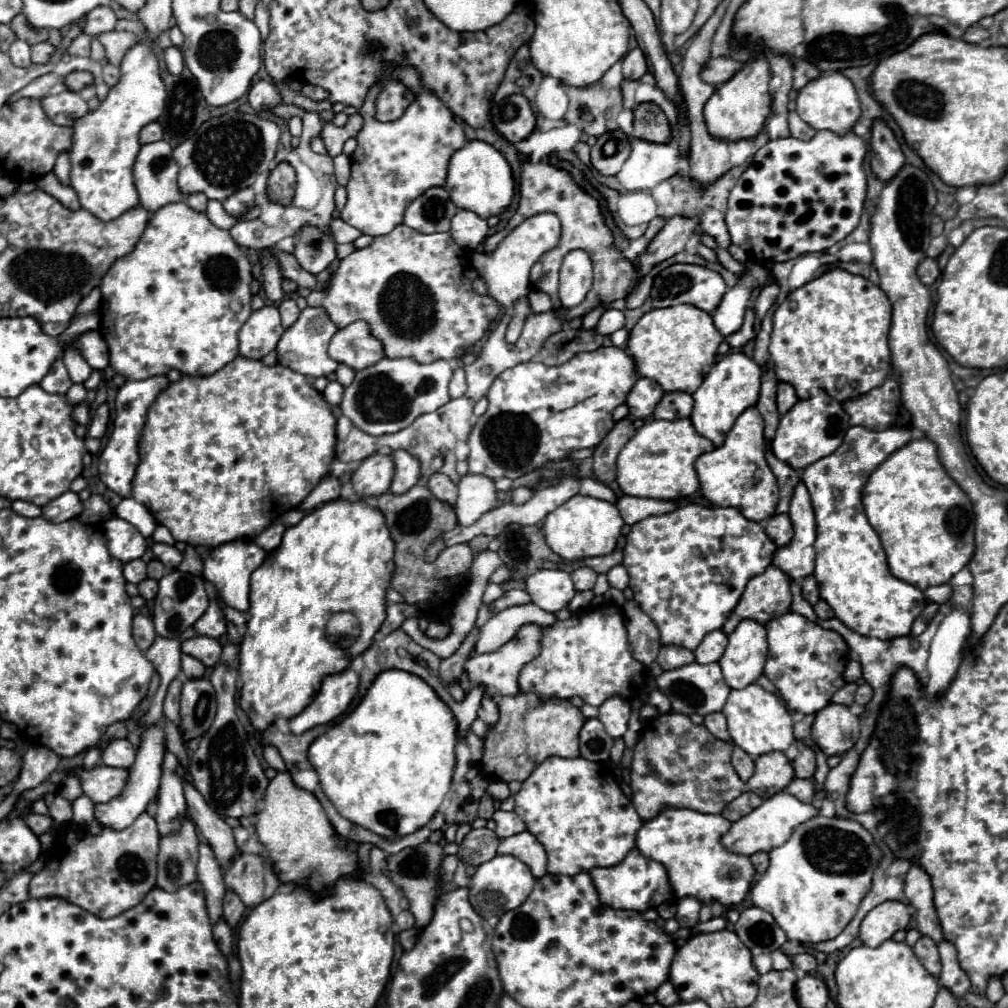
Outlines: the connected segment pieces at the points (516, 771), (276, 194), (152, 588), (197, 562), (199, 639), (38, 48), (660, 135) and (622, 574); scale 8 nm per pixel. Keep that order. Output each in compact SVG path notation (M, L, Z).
M519 691L517 695L501 697L499 721L487 729L479 767L485 775L505 783L525 781L547 757L579 757L579 731L583 723L583 713L569 699L553 697L543 701L533 691Z
M279 163L267 181L267 197L273 203L291 205L295 193L295 169L289 163Z
M143 579L143 583L139 583L137 585L137 589L139 589L139 595L143 597L143 599L153 599L155 595L157 595L157 589L159 589L159 585L157 585L157 581L155 579Z
M187 547L185 559L183 559L183 563L179 565L179 569L181 569L181 571L189 571L189 573L193 573L193 575L201 575L203 563L201 563L201 559L199 559L199 555L195 553L193 547Z
M195 635L195 637L187 639L187 641L181 641L181 651L185 655L191 655L191 657L199 659L205 667L215 667L219 663L221 645L219 645L217 639Z
M43 41L43 43L37 43L31 47L31 53L33 53L33 63L47 63L49 57L53 55L55 47L49 43L49 41Z
M643 103L635 109L633 137L647 139L651 143L669 143L671 127L665 113L655 103Z
M615 565L609 573L607 573L607 579L611 583L611 587L617 587L617 589L625 589L627 583L629 583L629 575L627 575L627 569L623 565Z

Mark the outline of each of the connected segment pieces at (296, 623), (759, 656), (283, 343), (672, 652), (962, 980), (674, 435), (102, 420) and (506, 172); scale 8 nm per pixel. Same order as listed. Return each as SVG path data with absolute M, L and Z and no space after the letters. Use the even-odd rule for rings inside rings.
M335 499L289 527L283 535L283 543L267 555L259 569L253 571L247 631L239 647L239 675L243 679L241 707L255 729L267 729L277 717L295 717L311 703L311 699L315 699L325 675L345 671L351 659L361 655L373 643L373 635L385 621L385 593L395 571L393 551L395 543L379 509L369 507L365 501ZM339 611L353 613L361 623L361 635L347 649L337 647L325 635L329 617Z
M743 619L729 635L729 645L719 659L723 677L731 689L743 689L757 681L767 659L767 633L761 623Z
M307 307L301 311L299 319L289 327L285 329L285 333L281 335L275 351L277 351L277 361L279 365L285 365L285 367L291 367L293 371L305 375L305 377L325 377L329 373L333 373L339 363L335 363L329 355L327 355L327 347L329 347L329 341L331 337L335 335L337 327L335 323L329 319L327 311L323 307Z
M671 645L671 647L661 647L661 651L659 651L659 657L657 657L657 663L665 669L665 671L669 671L669 669L677 669L677 667L683 667L683 665L689 665L689 663L693 663L695 661L695 655L693 655L693 651L689 651L689 649L685 649L685 647L675 647L675 645Z
M941 941L941 943L937 943L937 947L941 953L941 965L943 965L943 971L939 975L939 983L943 987L951 989L955 995L965 995L971 987L971 981L969 981L967 973L959 967L955 945L951 941Z
M691 419L647 421L637 429L633 439L617 457L617 485L625 495L633 497L651 497L665 501L689 497L699 489L699 479L693 463L699 455L713 449L713 443L695 431Z
M103 403L103 405L97 407L97 411L95 411L95 415L93 415L93 419L91 419L91 423L89 423L87 435L89 435L89 437L95 437L95 439L101 439L103 433L105 433L105 429L107 429L107 423L109 423L109 409L107 409L107 405Z
M469 141L449 159L445 189L459 209L475 211L479 217L487 219L491 215L499 215L511 203L515 183L509 163L495 147L485 141Z

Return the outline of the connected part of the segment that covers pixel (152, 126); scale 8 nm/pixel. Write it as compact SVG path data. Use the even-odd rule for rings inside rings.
M149 123L141 129L141 135L139 135L139 141L141 145L145 143L153 143L153 141L159 141L163 137L163 127L159 123Z

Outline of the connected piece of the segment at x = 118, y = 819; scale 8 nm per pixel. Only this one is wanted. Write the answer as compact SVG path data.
M163 723L145 729L141 747L137 749L137 759L135 759L133 767L129 769L129 781L127 781L123 793L119 797L107 801L107 803L95 805L95 819L99 821L101 827L111 827L113 831L121 831L123 827L129 827L147 809L149 801L153 797L157 797L159 779L161 779L161 765L163 765L163 753L165 753L163 739L165 739Z

